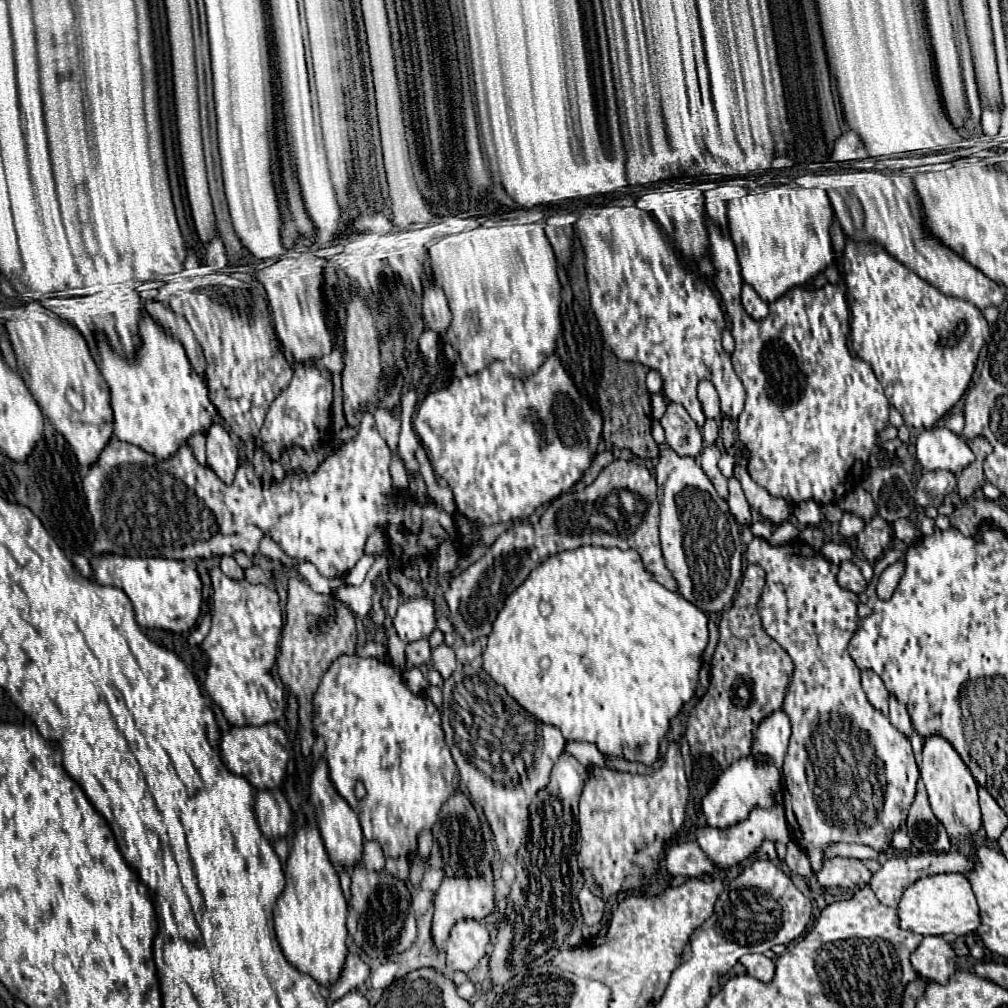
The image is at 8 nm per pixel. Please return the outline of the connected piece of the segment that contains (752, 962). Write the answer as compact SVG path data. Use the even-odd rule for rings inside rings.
M744 955L740 957L740 963L748 969L748 975L762 981L762 983L770 983L774 977L774 961L768 959L766 955Z

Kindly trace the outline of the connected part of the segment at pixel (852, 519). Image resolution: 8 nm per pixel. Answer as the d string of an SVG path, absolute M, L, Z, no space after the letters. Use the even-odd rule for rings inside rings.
M844 513L842 521L840 521L840 535L844 541L852 541L856 539L856 535L862 531L862 525L864 521L856 515L850 515L850 513Z

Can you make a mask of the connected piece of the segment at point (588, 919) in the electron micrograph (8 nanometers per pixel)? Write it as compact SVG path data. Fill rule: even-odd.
M584 887L578 893L578 901L580 901L580 909L582 909L582 915L584 915L584 923L586 925L596 925L596 923L602 921L604 903L602 903L600 897L594 897L588 887Z

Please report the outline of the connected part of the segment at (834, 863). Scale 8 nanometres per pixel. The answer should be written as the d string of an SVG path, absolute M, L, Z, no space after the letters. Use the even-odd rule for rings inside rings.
M832 857L824 861L822 871L816 873L816 879L826 889L834 889L834 887L856 889L870 881L870 871L860 859Z

